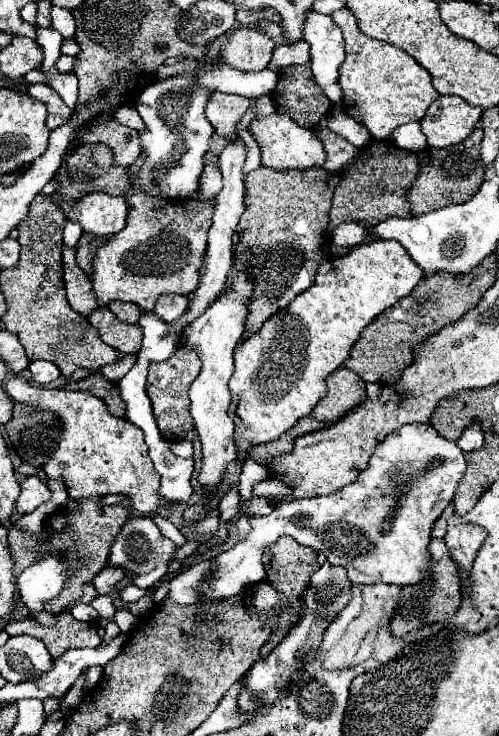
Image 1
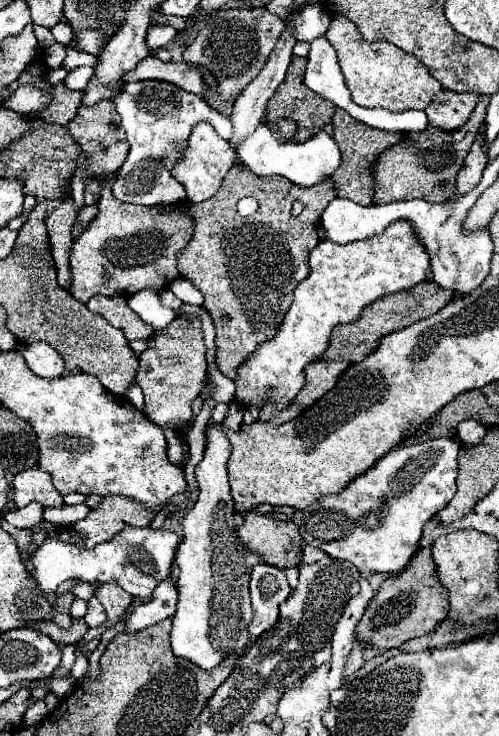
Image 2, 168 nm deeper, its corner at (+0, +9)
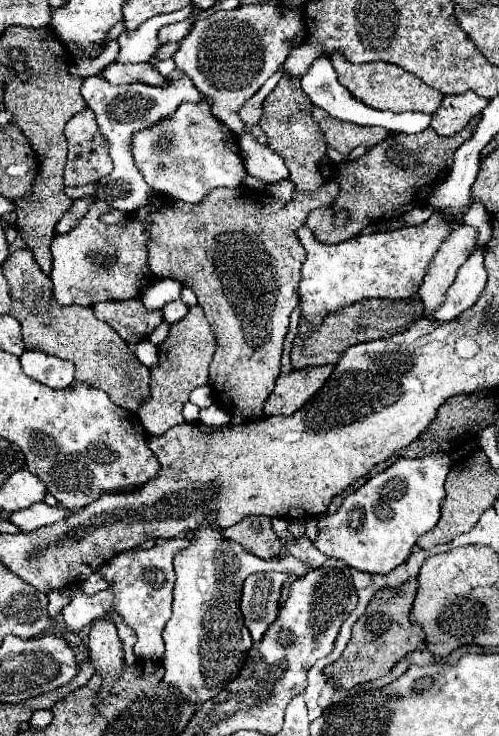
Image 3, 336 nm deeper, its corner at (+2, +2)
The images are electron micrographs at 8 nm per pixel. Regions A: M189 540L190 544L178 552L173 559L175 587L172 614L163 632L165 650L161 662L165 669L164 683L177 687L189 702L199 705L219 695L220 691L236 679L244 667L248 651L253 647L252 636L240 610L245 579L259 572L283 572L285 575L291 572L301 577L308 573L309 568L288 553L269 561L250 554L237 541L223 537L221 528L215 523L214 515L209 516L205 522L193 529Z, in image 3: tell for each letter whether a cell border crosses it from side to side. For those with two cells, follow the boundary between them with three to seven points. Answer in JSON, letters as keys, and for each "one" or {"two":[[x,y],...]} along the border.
{"A":"one"}

